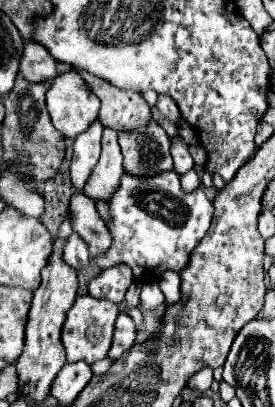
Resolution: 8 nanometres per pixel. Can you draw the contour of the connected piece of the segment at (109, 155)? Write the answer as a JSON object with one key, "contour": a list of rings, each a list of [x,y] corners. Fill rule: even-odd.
{"contour":[[[103,128],[101,144],[103,144],[101,158],[99,158],[91,178],[87,180],[87,186],[83,188],[83,192],[93,200],[107,202],[107,198],[111,198],[111,190],[115,190],[115,186],[119,186],[119,174],[123,174],[123,156],[121,156],[121,148],[119,148],[115,130]]]}

